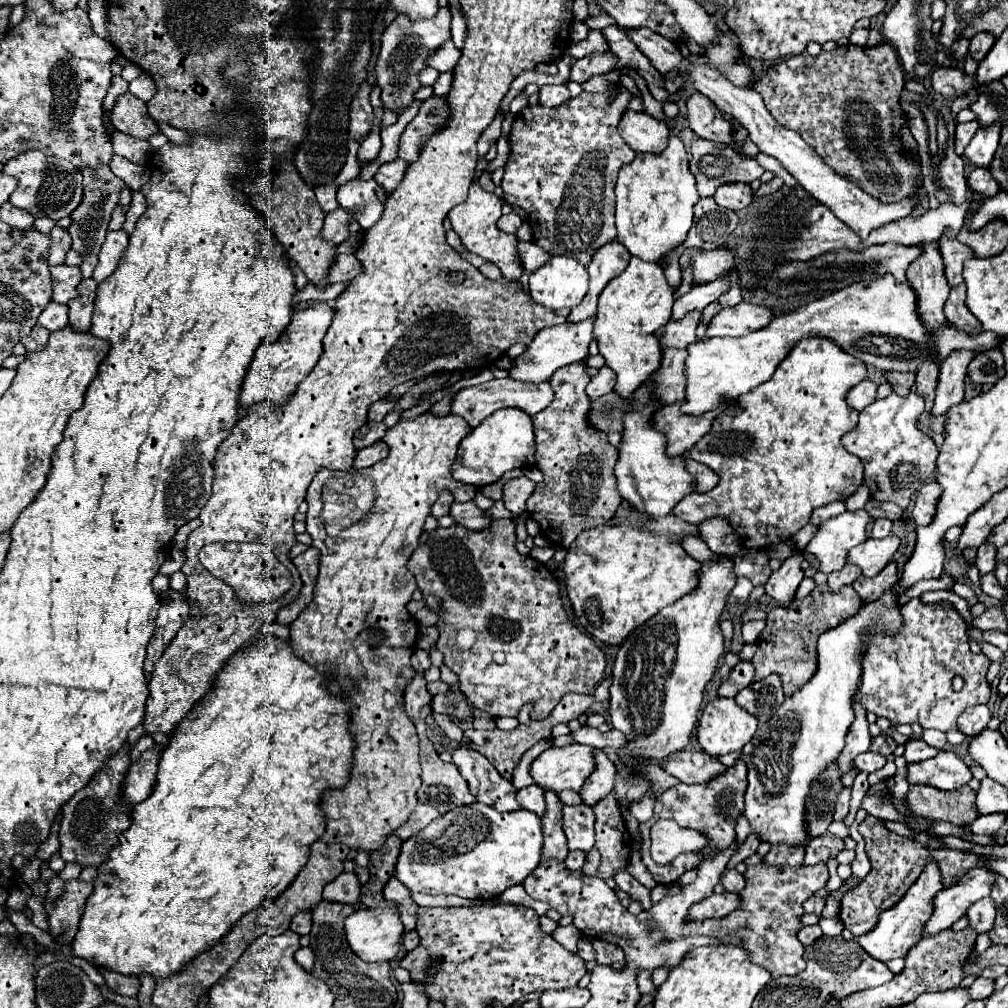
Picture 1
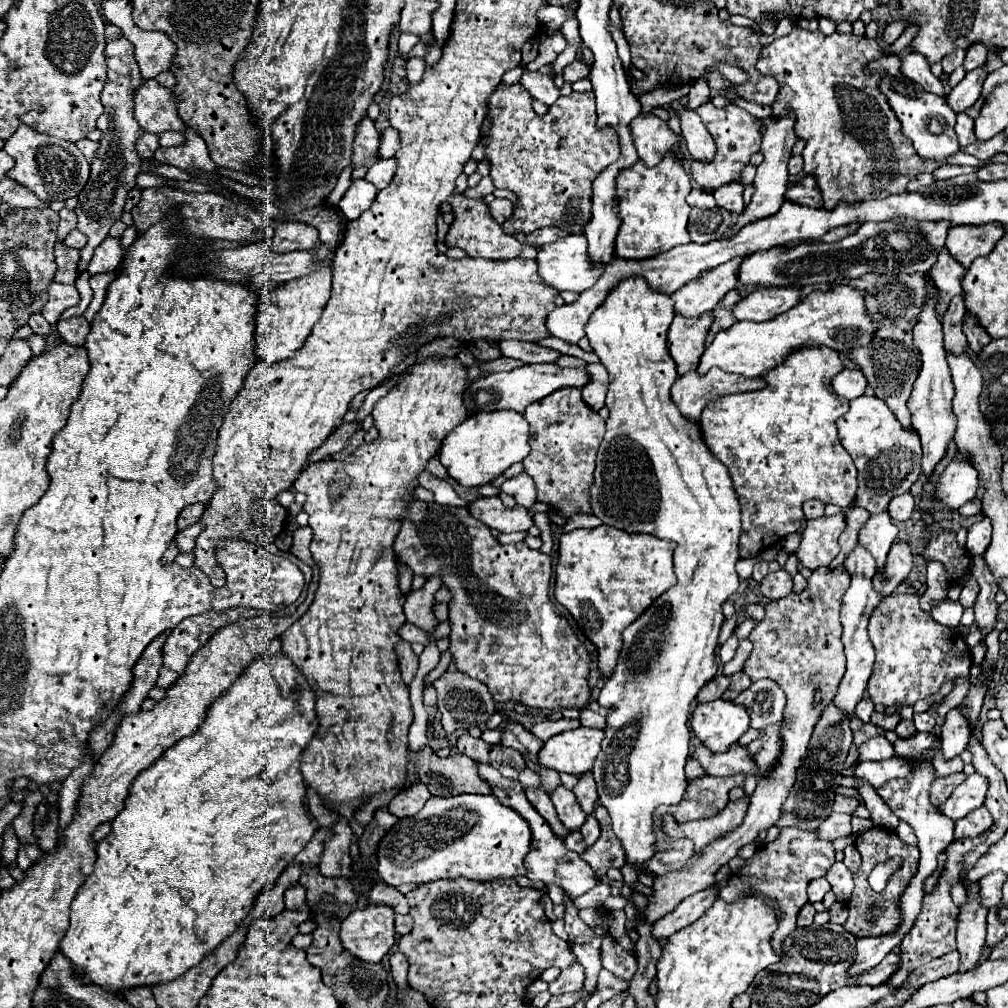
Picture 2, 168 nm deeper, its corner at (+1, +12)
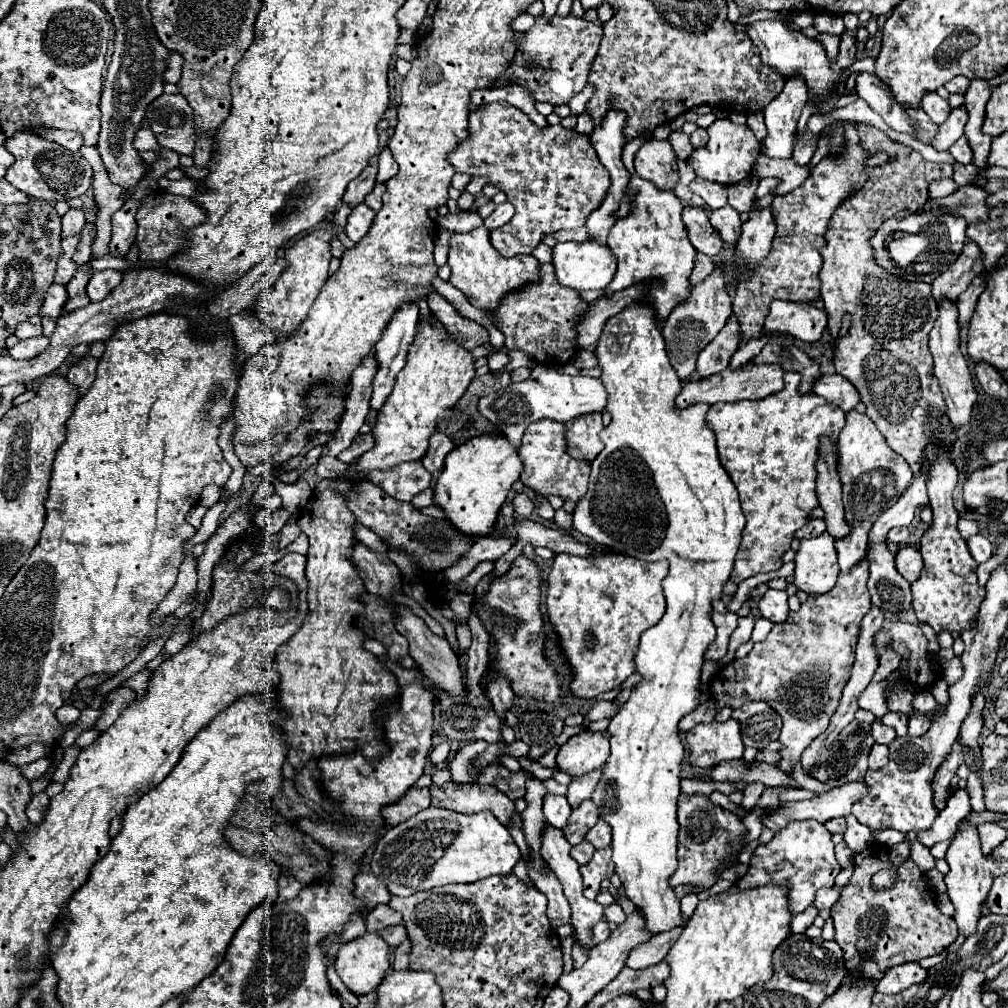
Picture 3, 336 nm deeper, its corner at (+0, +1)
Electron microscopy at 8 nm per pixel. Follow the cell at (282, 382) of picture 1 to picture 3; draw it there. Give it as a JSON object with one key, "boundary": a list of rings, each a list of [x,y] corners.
{"boundary":[[[321,227],[299,239],[293,247],[285,251],[285,259],[289,261],[289,267],[283,271],[283,275],[277,279],[277,283],[259,295],[259,307],[257,307],[257,317],[267,325],[269,333],[277,343],[283,343],[291,339],[297,331],[297,327],[305,321],[309,309],[313,307],[319,291],[323,289],[325,281],[329,279],[329,261],[331,261],[331,251],[329,251],[329,241],[335,237],[331,227]]]}

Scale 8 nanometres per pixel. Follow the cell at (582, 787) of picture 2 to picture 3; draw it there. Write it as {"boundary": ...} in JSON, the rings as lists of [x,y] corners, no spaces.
{"boundary":[[[591,799],[583,801],[577,809],[573,809],[567,827],[563,829],[563,833],[567,835],[567,839],[577,845],[585,839],[585,833],[599,821],[599,811],[595,811],[595,803],[591,803]]]}

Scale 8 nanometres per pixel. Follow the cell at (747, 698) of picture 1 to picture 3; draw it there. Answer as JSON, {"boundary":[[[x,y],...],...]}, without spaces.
{"boundary":[[[749,701],[743,707],[735,709],[731,717],[741,723],[741,735],[745,747],[763,749],[771,741],[779,739],[781,717],[765,701]]]}

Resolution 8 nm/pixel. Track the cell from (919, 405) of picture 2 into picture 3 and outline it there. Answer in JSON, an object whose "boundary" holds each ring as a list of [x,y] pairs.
{"boundary":[[[933,439],[923,449],[923,467],[921,471],[927,475],[927,491],[929,491],[929,505],[933,509],[933,525],[921,537],[919,551],[923,555],[923,569],[921,577],[911,585],[913,591],[913,609],[919,621],[929,623],[937,633],[943,629],[959,631],[969,627],[975,619],[979,605],[985,597],[977,583],[977,563],[971,559],[967,551],[965,539],[957,531],[959,513],[953,507],[951,493],[957,483],[957,467],[951,461],[951,449],[941,449],[939,443]]]}

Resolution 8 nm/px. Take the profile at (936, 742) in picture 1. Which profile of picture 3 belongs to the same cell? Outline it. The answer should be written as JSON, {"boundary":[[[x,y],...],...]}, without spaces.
{"boundary":[[[913,713],[909,717],[909,735],[913,737],[919,737],[919,735],[925,735],[931,727],[931,717],[929,715],[917,715]]]}

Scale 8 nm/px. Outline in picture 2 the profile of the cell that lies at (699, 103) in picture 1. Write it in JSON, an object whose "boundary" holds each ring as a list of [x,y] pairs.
{"boundary":[[[710,101],[696,109],[696,113],[700,116],[702,122],[708,128],[708,132],[712,134],[714,142],[716,142],[716,156],[712,162],[704,164],[700,160],[692,160],[690,162],[690,176],[696,184],[704,186],[704,188],[720,188],[728,182],[736,182],[744,170],[744,166],[750,162],[750,156],[754,152],[760,150],[760,122],[748,114],[746,110],[738,108],[736,104],[728,104],[724,108],[716,108]]]}

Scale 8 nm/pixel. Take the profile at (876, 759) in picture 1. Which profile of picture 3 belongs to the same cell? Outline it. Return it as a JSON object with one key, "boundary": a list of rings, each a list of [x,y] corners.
{"boundary":[[[873,745],[869,753],[869,769],[881,769],[889,761],[889,749],[885,745]]]}

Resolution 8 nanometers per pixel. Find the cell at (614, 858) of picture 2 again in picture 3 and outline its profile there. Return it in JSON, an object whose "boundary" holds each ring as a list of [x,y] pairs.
{"boundary":[[[611,847],[597,849],[593,859],[581,867],[583,893],[587,899],[595,899],[601,891],[601,881],[611,879],[615,873],[615,863],[611,859]]]}

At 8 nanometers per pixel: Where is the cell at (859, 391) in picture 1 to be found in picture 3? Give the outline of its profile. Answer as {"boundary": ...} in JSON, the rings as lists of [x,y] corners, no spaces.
{"boundary":[[[823,375],[823,379],[815,383],[813,391],[823,399],[831,401],[833,405],[841,407],[845,413],[855,409],[855,405],[861,401],[855,387],[841,375]]]}

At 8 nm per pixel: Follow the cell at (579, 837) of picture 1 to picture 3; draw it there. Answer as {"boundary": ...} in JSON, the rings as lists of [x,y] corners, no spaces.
{"boundary":[[[547,793],[547,795],[545,795],[545,799],[543,799],[543,813],[545,813],[547,821],[549,821],[553,827],[563,829],[563,827],[567,825],[567,821],[569,821],[571,805],[567,803],[567,799],[565,799],[565,797]]]}

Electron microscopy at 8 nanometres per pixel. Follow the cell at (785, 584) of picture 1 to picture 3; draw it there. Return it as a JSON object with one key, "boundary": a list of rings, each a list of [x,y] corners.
{"boundary":[[[767,589],[767,593],[759,599],[759,611],[771,623],[779,623],[787,619],[787,613],[789,613],[787,593],[779,589]]]}

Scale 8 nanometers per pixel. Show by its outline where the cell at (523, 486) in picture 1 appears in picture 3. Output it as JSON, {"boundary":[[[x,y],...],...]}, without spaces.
{"boundary":[[[517,493],[515,495],[515,499],[513,499],[513,509],[515,509],[515,513],[517,515],[521,515],[521,517],[529,517],[531,515],[531,511],[533,511],[533,501],[531,501],[531,497],[527,495],[527,493]]]}

